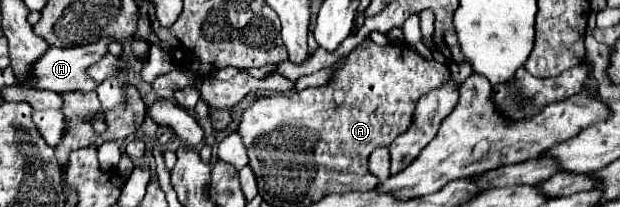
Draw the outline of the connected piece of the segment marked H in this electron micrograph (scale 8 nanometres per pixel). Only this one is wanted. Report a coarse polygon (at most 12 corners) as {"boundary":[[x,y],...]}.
{"boundary":[[49,48],[33,68],[33,86],[53,92],[95,90],[87,70],[109,50]]}

